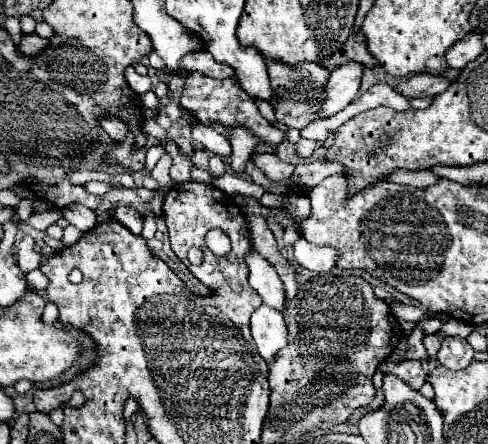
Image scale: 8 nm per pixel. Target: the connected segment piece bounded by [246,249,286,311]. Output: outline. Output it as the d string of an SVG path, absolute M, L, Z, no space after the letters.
M254 249L246 253L246 265L250 269L250 275L248 275L250 287L256 289L256 293L262 297L266 305L282 311L286 303L286 295L284 295L282 281L278 273L274 271L274 267Z

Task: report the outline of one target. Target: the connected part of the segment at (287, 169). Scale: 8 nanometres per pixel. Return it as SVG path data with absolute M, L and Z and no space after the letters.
M256 155L254 157L254 165L272 181L284 181L292 175L294 171L294 165L288 165L284 161L280 161L276 155Z

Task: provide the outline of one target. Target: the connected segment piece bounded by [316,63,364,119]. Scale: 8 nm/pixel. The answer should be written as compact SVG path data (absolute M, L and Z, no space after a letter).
M346 63L342 67L336 67L330 73L330 79L326 81L326 87L324 87L324 95L318 97L320 101L320 107L316 111L318 119L328 119L336 115L356 99L362 73L364 73L364 67L358 63Z

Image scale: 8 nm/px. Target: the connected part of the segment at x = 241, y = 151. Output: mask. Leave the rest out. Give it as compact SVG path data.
M234 127L230 129L230 145L232 145L232 171L236 173L244 173L246 171L246 161L250 159L252 149L258 145L260 141L244 127Z

